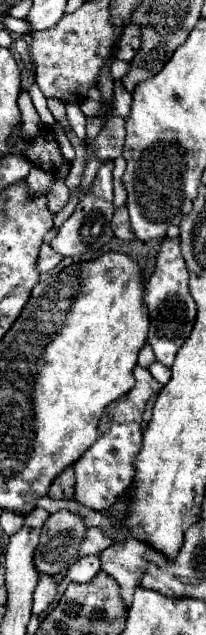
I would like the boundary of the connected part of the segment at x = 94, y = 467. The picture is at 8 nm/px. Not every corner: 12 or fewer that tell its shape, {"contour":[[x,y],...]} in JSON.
{"contour":[[134,368],[100,438],[74,464],[74,498],[108,512],[132,482],[142,412],[162,384]]}

